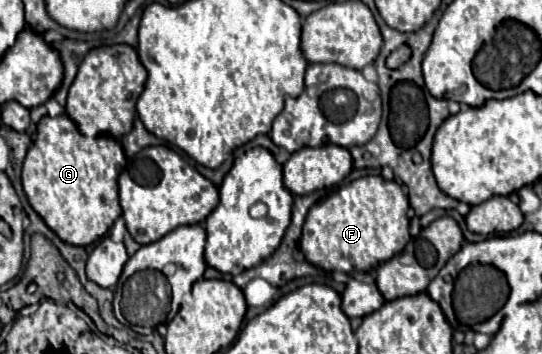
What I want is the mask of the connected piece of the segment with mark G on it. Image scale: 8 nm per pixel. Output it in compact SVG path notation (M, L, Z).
M61 114L61 116L55 116L55 118L51 118L51 116L43 116L41 122L37 124L37 138L35 138L35 142L31 144L31 148L29 148L27 156L25 156L21 180L23 180L23 190L25 190L25 196L27 196L29 204L31 204L31 208L43 218L43 222L45 222L45 224L47 224L47 226L49 226L49 228L51 228L51 230L53 230L53 232L55 232L65 244L73 244L73 246L89 246L89 244L93 244L95 240L99 240L101 236L105 236L105 234L111 230L113 222L121 216L117 178L119 178L123 166L125 166L125 152L123 152L121 144L115 142L113 138L101 138L101 142L85 142L85 138L79 134L77 126L73 124L73 120L71 120L67 114Z

